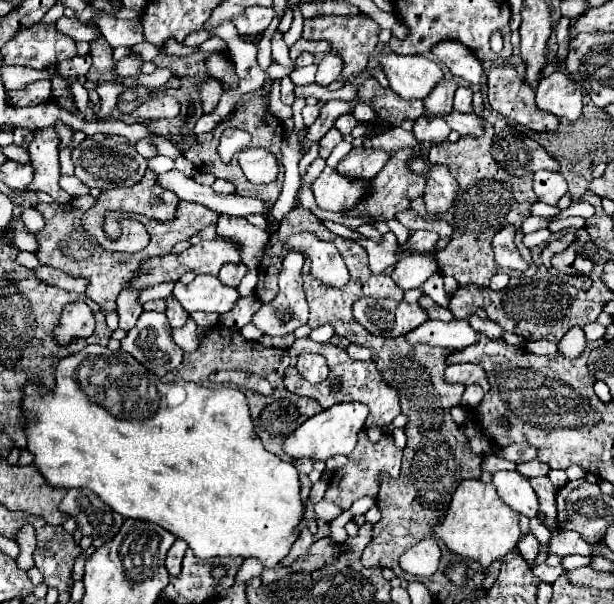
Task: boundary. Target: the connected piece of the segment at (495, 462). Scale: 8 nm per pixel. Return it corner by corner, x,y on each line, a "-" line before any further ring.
484,457
482,461
482,471
490,471
490,473
496,473
496,471
502,471
502,469
508,469
508,471
516,471
518,463
514,461
508,461
508,459
502,459
502,457

